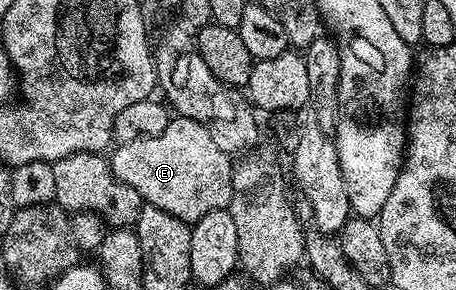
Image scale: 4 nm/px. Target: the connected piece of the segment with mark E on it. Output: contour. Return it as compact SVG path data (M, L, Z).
M173 117L158 136L119 143L110 161L118 180L137 190L147 205L162 208L183 222L195 224L211 210L228 208L232 202L233 159L218 148L206 127L189 118Z

